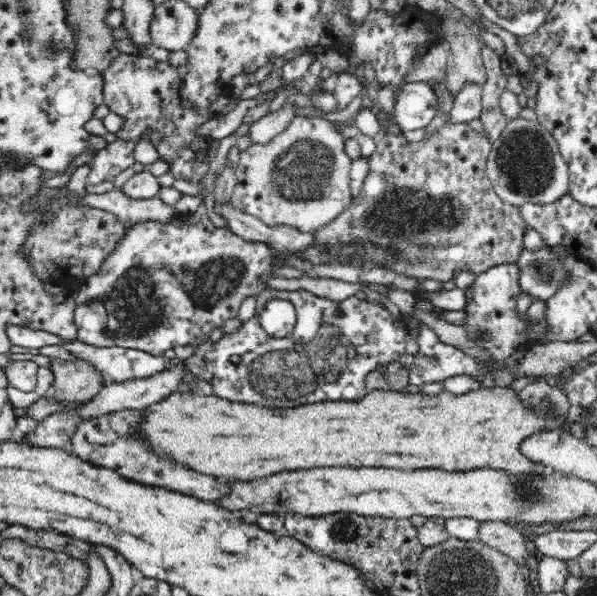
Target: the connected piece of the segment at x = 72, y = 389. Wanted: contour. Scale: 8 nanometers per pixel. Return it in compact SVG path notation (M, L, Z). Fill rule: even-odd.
M49 357L49 370L53 372L53 383L45 395L52 396L53 401L59 405L68 405L71 402L87 402L103 388L102 372L85 360L64 361L61 358Z

